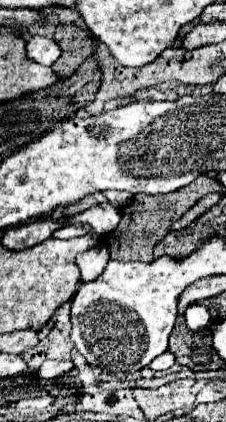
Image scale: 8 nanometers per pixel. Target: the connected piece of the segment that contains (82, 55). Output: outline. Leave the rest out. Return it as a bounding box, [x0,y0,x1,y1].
[51,25,97,81]

